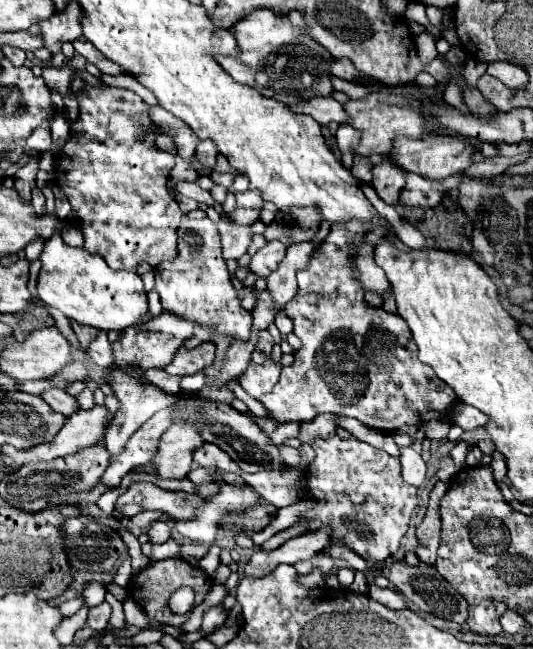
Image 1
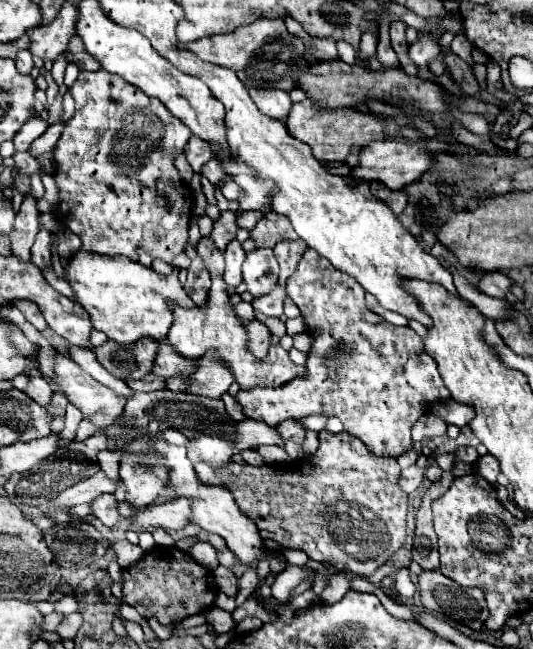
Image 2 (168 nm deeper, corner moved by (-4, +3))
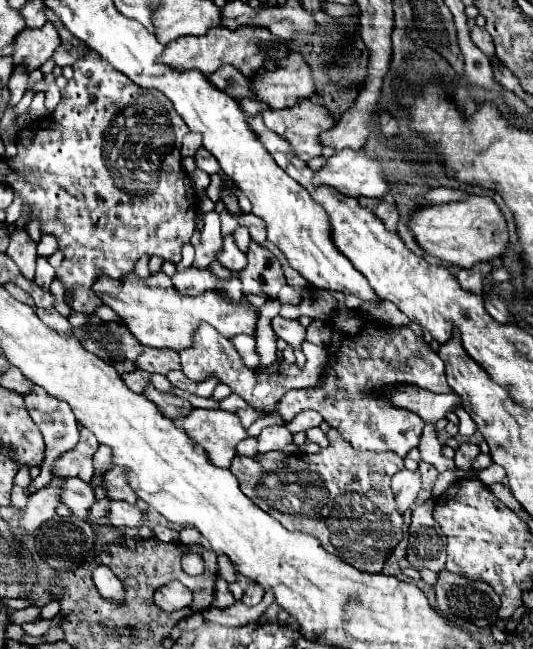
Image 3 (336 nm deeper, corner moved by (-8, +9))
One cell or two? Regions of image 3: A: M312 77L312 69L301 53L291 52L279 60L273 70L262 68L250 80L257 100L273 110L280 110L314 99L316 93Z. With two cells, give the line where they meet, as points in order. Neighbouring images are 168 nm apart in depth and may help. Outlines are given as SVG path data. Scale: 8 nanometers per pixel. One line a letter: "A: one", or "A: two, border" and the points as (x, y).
A: one

